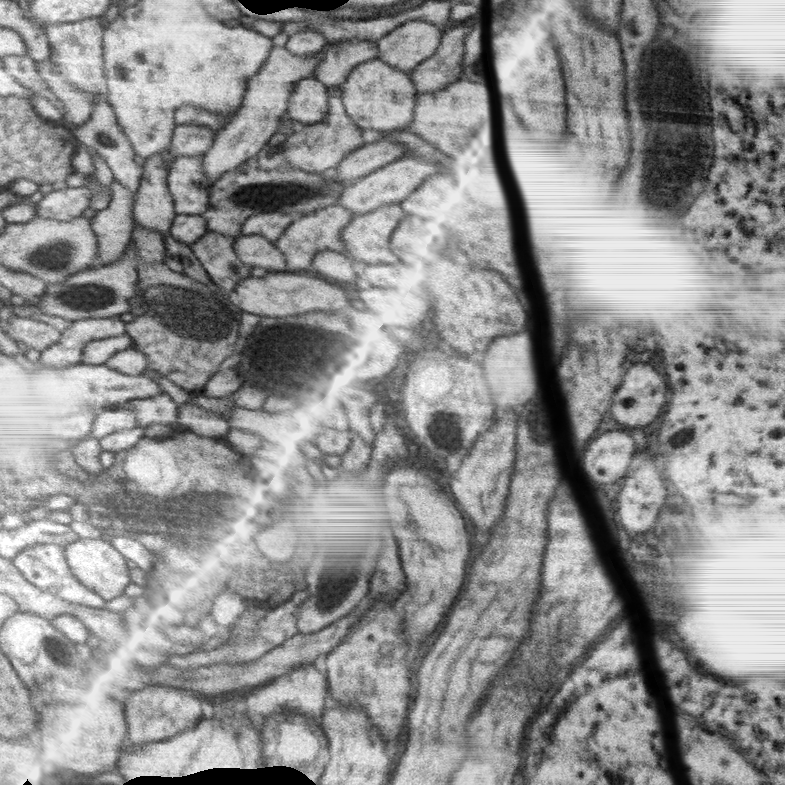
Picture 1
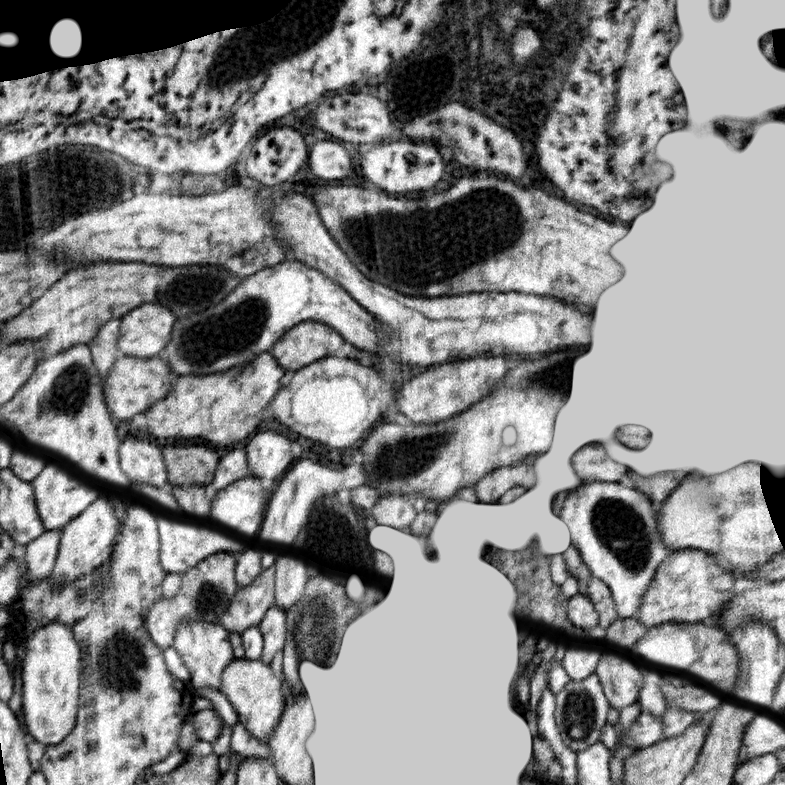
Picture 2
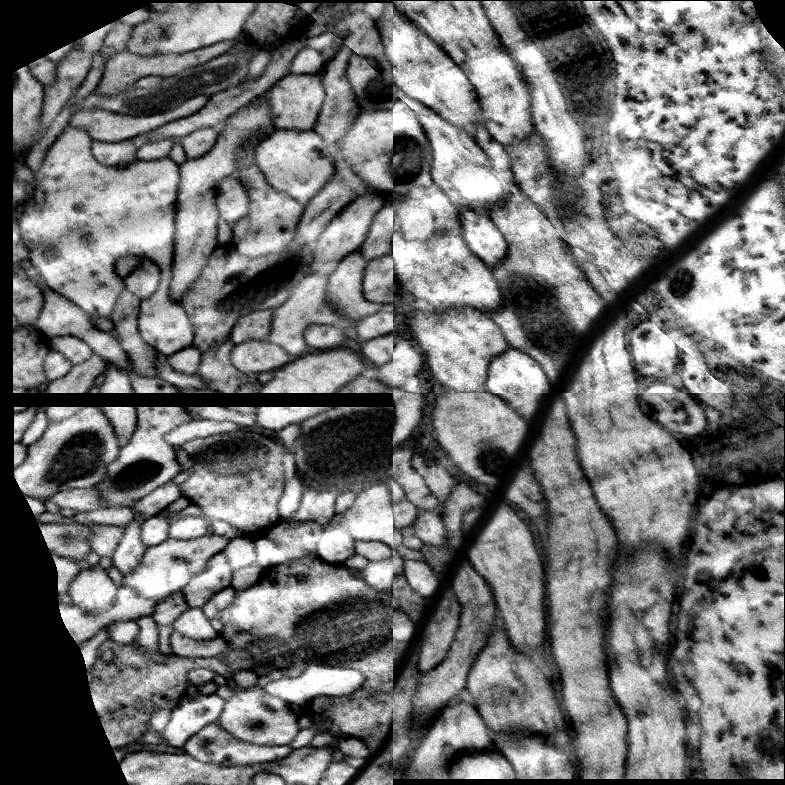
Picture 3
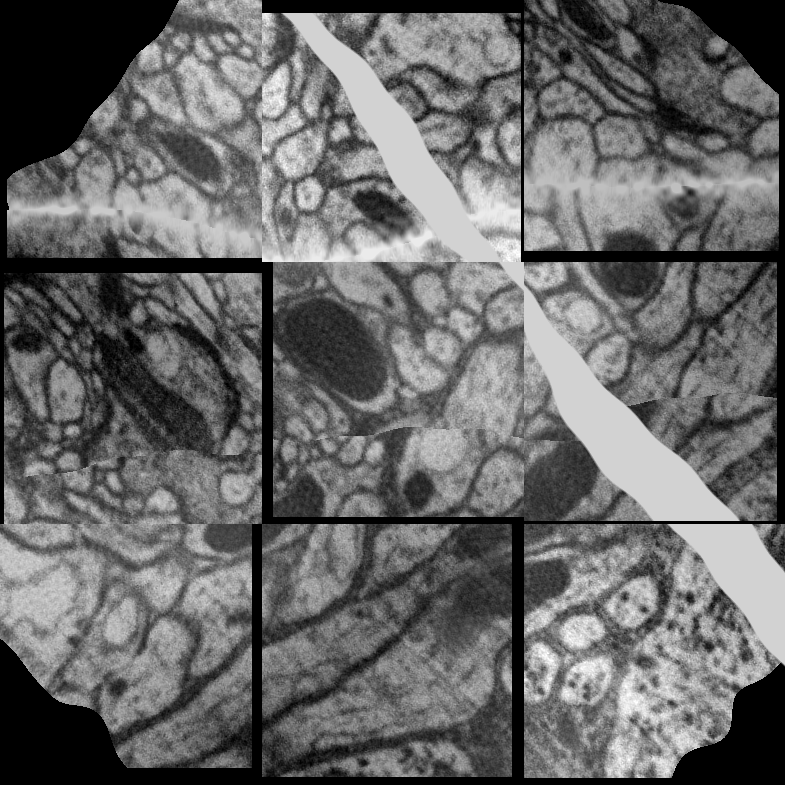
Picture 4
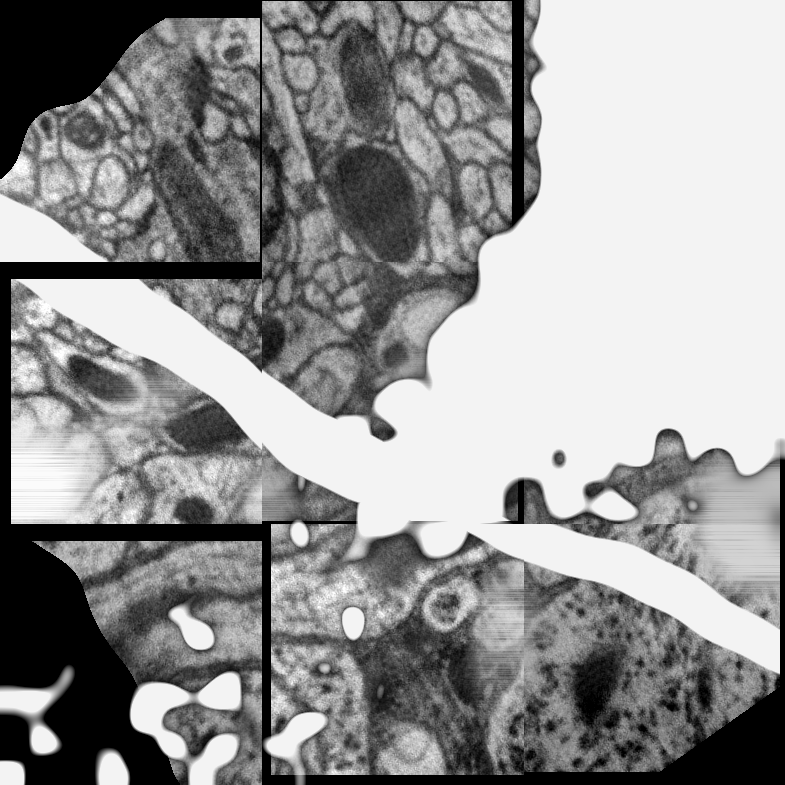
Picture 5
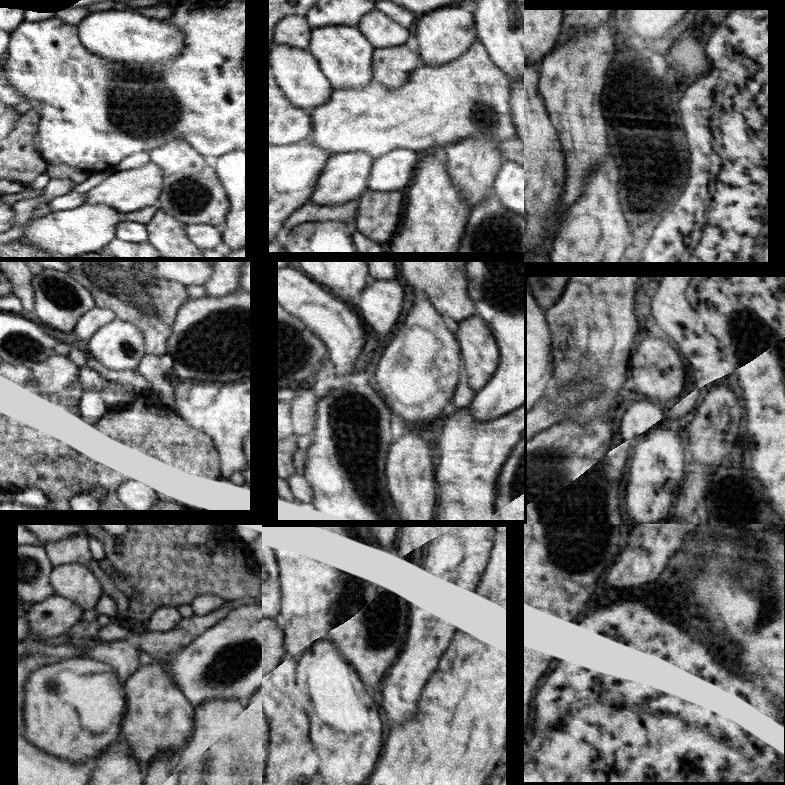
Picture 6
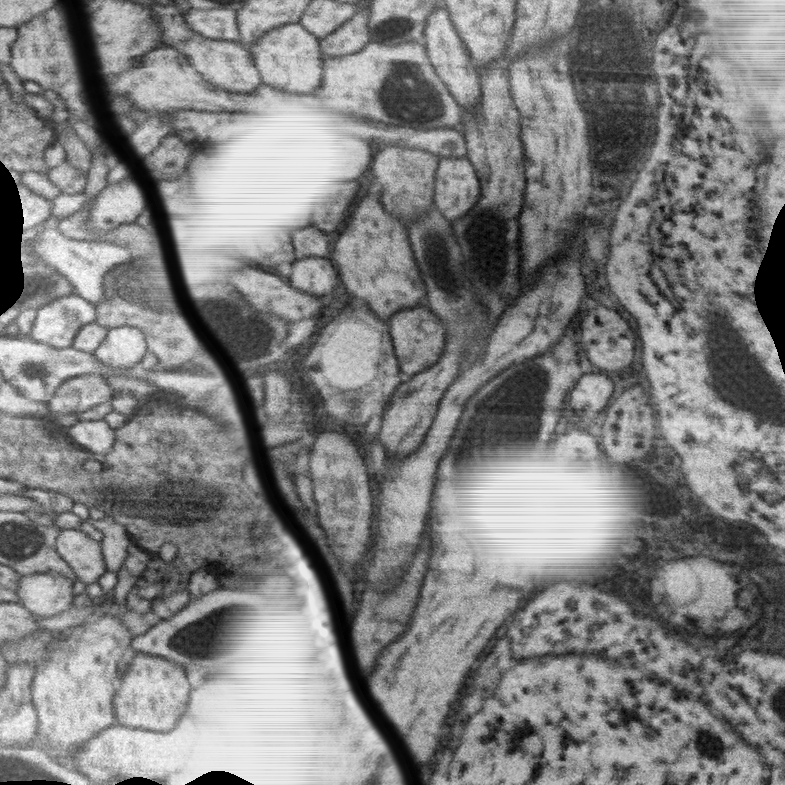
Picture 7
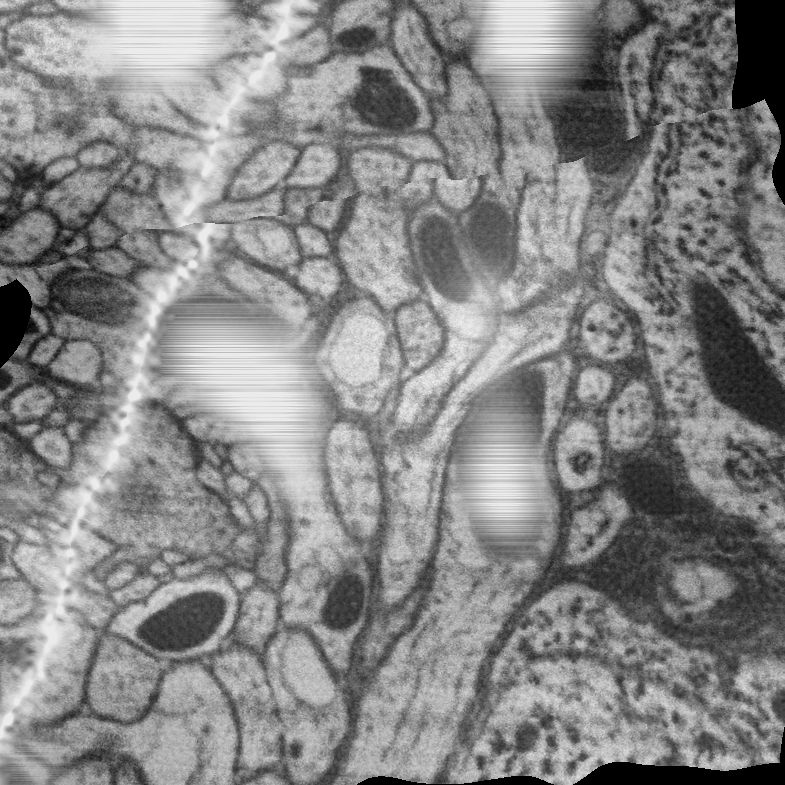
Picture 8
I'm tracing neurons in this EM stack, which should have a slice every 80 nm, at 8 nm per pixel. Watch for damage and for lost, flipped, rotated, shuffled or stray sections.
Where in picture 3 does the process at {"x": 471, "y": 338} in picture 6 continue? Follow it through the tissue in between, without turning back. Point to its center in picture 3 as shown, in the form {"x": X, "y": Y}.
{"x": 517, "y": 382}

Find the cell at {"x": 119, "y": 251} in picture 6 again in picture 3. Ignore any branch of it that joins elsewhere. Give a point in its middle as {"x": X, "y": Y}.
{"x": 221, "y": 376}

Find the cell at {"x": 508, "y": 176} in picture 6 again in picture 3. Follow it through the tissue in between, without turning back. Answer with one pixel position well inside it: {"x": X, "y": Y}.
{"x": 483, "y": 237}

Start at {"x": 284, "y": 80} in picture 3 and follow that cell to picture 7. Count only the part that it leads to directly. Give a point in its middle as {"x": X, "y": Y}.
{"x": 322, "y": 17}

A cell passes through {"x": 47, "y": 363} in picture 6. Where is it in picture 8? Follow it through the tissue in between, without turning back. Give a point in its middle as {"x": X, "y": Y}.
{"x": 33, "y": 403}

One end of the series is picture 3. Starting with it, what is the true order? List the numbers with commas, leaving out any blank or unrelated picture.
3, 1, 4, 5, 7, 8, 2, 6

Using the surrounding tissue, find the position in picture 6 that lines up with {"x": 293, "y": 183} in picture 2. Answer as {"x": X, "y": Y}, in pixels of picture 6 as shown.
{"x": 627, "y": 388}

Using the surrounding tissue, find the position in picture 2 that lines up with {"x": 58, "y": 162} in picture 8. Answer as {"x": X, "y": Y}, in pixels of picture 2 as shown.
{"x": 168, "y": 669}

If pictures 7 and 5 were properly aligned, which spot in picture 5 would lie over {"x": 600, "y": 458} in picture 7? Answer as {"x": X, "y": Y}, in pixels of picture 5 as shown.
{"x": 472, "y": 617}

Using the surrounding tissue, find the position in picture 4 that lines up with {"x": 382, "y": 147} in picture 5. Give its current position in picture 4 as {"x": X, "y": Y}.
{"x": 316, "y": 294}

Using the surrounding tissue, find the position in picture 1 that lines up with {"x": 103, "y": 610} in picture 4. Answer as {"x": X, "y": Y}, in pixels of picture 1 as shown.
{"x": 272, "y": 737}

